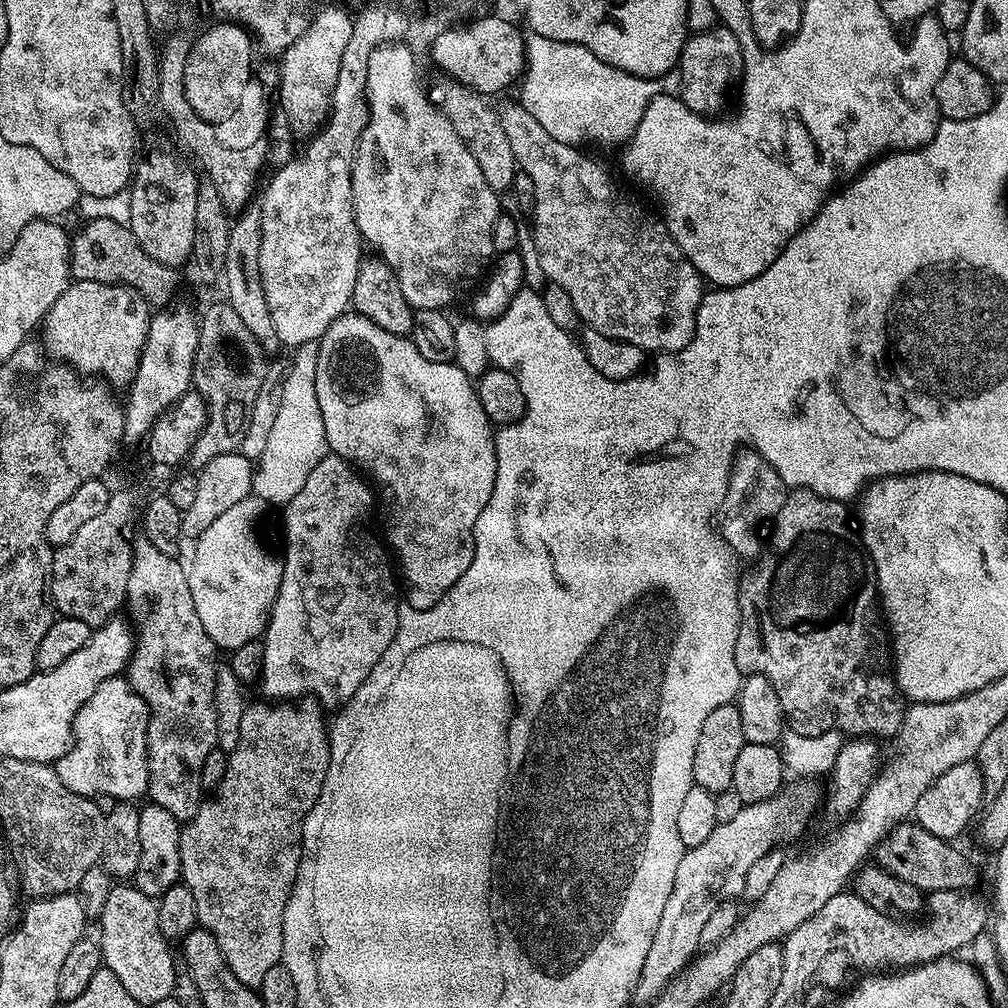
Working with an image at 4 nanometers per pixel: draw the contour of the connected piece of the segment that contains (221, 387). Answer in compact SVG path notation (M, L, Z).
M226 302L210 305L198 320L198 346L192 367L192 388L208 407L208 420L190 453L193 469L203 468L210 458L218 458L218 454L239 449L250 422L254 398L258 398L258 386L262 386L265 367L265 350L254 334L246 330L242 318Z

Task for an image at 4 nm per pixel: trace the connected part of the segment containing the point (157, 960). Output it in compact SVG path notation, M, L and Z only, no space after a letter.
M120 882L110 890L110 898L106 898L106 906L102 906L102 914L98 917L98 943L103 967L118 977L130 998L137 1000L141 1006L162 1002L162 998L173 995L176 990L178 960L172 957L173 945L158 926L156 905L153 897L142 894L142 890L131 883Z

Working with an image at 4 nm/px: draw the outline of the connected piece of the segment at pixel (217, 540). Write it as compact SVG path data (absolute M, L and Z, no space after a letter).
M259 495L242 498L230 510L222 513L215 522L210 522L206 530L195 537L196 549L192 552L192 565L186 571L190 582L190 598L194 598L194 610L198 610L198 619L202 621L202 630L210 634L217 649L231 650L242 646L242 642L260 640L268 626L268 614L278 592L282 570L281 557L276 556L260 541L260 519L264 516L264 504Z

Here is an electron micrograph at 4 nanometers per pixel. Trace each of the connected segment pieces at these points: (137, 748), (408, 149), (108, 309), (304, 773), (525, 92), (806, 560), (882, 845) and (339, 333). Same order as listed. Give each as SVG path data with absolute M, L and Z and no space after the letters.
M123 675L102 682L78 710L72 723L74 743L54 765L60 781L79 796L109 796L112 802L139 801L139 796L148 791L148 709Z
M404 42L380 44L370 54L370 62L366 70L366 94L368 100L368 121L356 142L356 151L352 153L352 216L356 219L356 228L360 232L360 239L365 245L373 248L375 255L388 264L395 273L396 282L412 309L438 308L447 309L448 303L455 296L460 296L472 283L481 279L486 265L493 259L492 231L497 216L501 215L502 208L498 201L498 193L482 178L482 170L478 170L478 162L474 162L474 154L466 150L462 138L454 131L454 126L432 103L429 89L424 88L420 81L420 68L416 65L416 56L404 45Z
M78 280L69 283L58 302L44 315L42 343L49 356L77 372L99 374L112 386L127 386L138 370L149 319L150 305L135 288Z
M300 698L295 702L276 702L269 706L264 704L249 703L242 714L242 726L238 726L238 746L228 753L228 765L226 774L222 774L222 782L214 789L214 794L209 798L201 799L200 808L194 814L194 818L187 821L180 830L180 875L182 883L194 894L194 906L196 907L196 919L199 927L210 930L230 966L230 970L246 986L259 989L262 982L262 974L270 970L270 966L281 963L284 951L282 950L282 918L284 907L296 883L296 871L300 865L300 830L304 826L304 820L308 811L314 806L314 802L320 793L320 787L324 781L324 775L328 773L328 733L326 716L321 705L312 698Z
M529 31L524 36L524 70L519 88L520 104L534 114L550 138L573 146L583 145L583 140L620 146L632 137L654 98L679 93L680 73L673 70L665 76L635 76L602 62L586 46L542 38L542 34Z
M793 488L785 495L784 505L782 510L776 516L774 523L770 528L770 539L767 541L766 547L760 554L759 560L755 561L754 567L756 568L752 572L752 596L750 595L751 607L758 610L761 620L764 620L763 631L765 640L768 643L768 656L771 656L771 668L769 671L772 674L770 682L774 686L774 690L778 690L778 698L782 702L782 710L784 711L784 718L787 727L791 729L797 736L817 736L822 734L826 730L834 730L835 732L844 733L848 738L881 738L880 736L892 736L895 737L900 731L900 727L904 724L904 714L906 711L906 701L903 696L900 695L900 689L896 686L896 673L893 665L890 663L890 632L886 627L886 617L882 611L881 601L878 599L878 589L876 587L876 571L874 570L874 562L869 560L868 552L864 548L864 542L860 539L860 533L857 525L854 523L854 516L848 513L849 505L839 500L828 500L824 496L814 494L808 488Z
M903 822L889 830L874 849L874 860L894 878L919 888L925 894L954 890L962 892L971 889L976 880L976 868L956 849L955 843L930 834L921 824Z
M345 314L345 315L342 315L342 316L338 316L338 317L337 317L337 318L336 318L336 320L335 320L335 321L333 321L333 323L332 323L332 324L331 324L331 325L329 325L329 327L328 327L328 329L326 329L326 330L325 330L325 331L324 331L324 335L323 335L323 336L321 336L321 337L320 337L320 339L319 339L319 341L318 341L318 343L319 343L319 346L320 346L320 349L319 349L319 350L318 350L318 370L317 370L317 371L316 371L316 393L317 393L317 394L318 394L318 410L322 410L322 426L326 426L326 442L327 442L327 443L328 443L328 451L329 451L329 453L331 453L331 455L334 455L334 456L343 456L343 457L344 457L344 459L345 459L345 460L347 460L347 461L349 461L349 462L351 462L351 463L352 463L352 464L353 464L353 465L355 465L355 467L356 467L356 468L357 468L357 469L359 469L359 471L360 471L360 472L361 472L361 473L364 473L364 474L367 474L367 475L368 475L368 476L369 476L369 477L370 477L370 480L371 480L371 483L372 483L372 484L373 484L373 485L374 485L374 488L375 488L375 491L376 491L376 492L377 492L377 493L378 493L378 496L379 496L379 499L380 499L380 496L381 496L381 498L382 498L382 499L384 499L384 532L385 532L385 533L384 533L384 532L383 532L383 535L384 535L384 536L385 536L385 537L386 537L386 540L387 540L387 536L386 536L386 535L388 535L388 540L389 540L389 541L388 541L388 540L387 540L387 543L388 543L388 544L389 544L389 545L390 545L390 548L391 548L391 544L390 544L390 543L392 543L392 548L393 548L393 549L392 549L392 548L391 548L391 551L392 551L392 552L393 552L393 553L394 553L394 556L395 556L395 552L394 552L394 551L396 551L396 556L397 556L397 558L398 558L398 559L400 559L400 568L401 568L401 570L402 570L402 571L404 571L404 580L405 580L405 582L406 582L406 583L408 583L408 600L406 600L406 604L407 604L407 607L410 607L410 608L417 608L417 609L418 609L418 610L426 610L426 606L434 606L434 605L435 605L435 604L438 604L438 603L439 603L439 602L440 602L440 600L441 600L441 599L442 599L442 598L443 598L443 597L444 597L444 596L445 596L445 595L446 595L446 594L447 594L447 593L448 593L448 592L449 592L449 591L450 591L450 590L451 590L451 588L452 588L452 587L453 587L453 586L454 586L454 582L458 582L458 578L462 578L462 577L463 577L463 576L464 576L464 575L465 575L465 574L466 574L466 566L470 566L470 565L471 565L471 564L472 564L472 559L473 559L473 558L474 558L474 538L473 538L473 537L472 537L472 531L473 531L473 530L474 530L474 526L475 526L475 525L476 525L476 524L479 524L479 523L480 523L480 515L481 515L481 514L482 514L482 510L483 510L483 509L484 509L484 508L487 508L487 506L488 506L488 503L489 503L489 502L490 502L490 494L491 494L491 493L492 493L492 491L493 491L493 490L494 490L494 482L495 482L495 481L496 481L496 438L495 438L495 435L494 435L494 425L493 425L493 423L492 423L492 421L491 421L491 420L489 420L489 418L488 418L488 415L487 415L487 414L486 414L486 410L482 410L482 406L481 406L481 405L480 405L480 403L479 403L479 402L478 402L478 394L477 394L477 393L476 393L476 385L475 385L475 383L474 383L474 380L473 380L473 377L470 377L470 376L468 376L468 375L466 375L466 373L464 373L464 371L462 371L462 369L461 369L461 368L460 368L460 367L458 367L458 365L457 365L457 364L456 364L456 363L454 363L454 362L453 362L453 363L451 363L451 364L447 364L447 363L446 363L446 362L430 362L430 358L422 358L422 354L418 354L418 346L414 346L414 345L413 345L413 344L412 344L412 342L411 342L411 339L409 339L409 337L408 337L408 336L395 336L395 335L394 335L394 334L390 334L390 330L382 330L382 326L374 326L374 322L370 322L370 318L366 318L366 317L365 317L365 316L357 316L357 315L355 315L355 314Z

